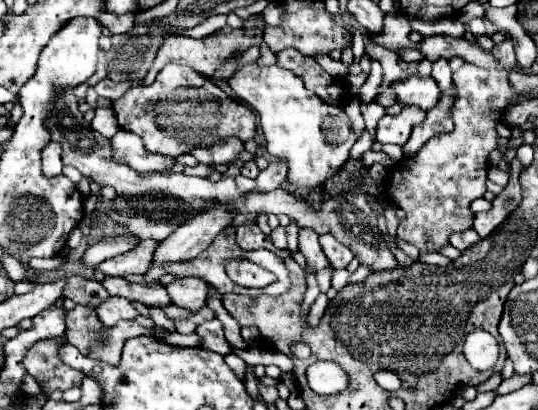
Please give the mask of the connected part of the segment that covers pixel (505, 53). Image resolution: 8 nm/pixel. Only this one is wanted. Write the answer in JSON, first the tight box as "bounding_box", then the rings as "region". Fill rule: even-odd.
{"bounding_box":[492,38,516,66],"region":[[[506,38],[503,42],[496,43],[492,49],[492,54],[504,64],[504,66],[514,66],[516,58],[514,58],[514,48],[510,38]]]}

